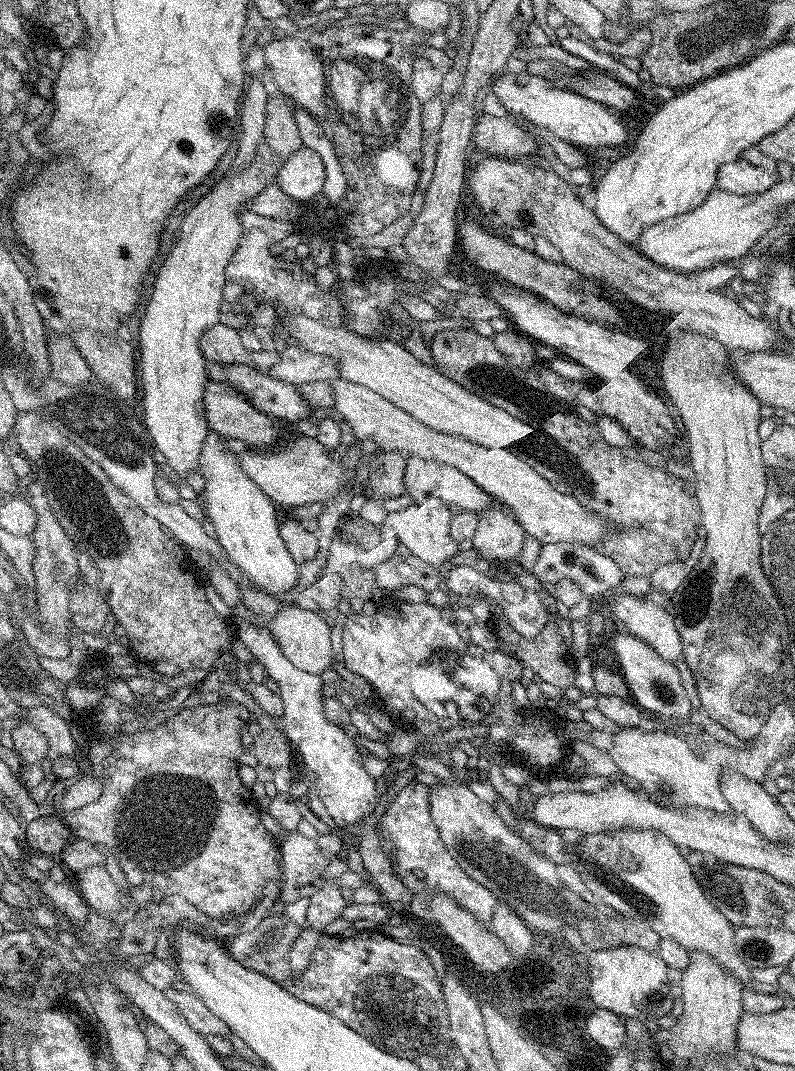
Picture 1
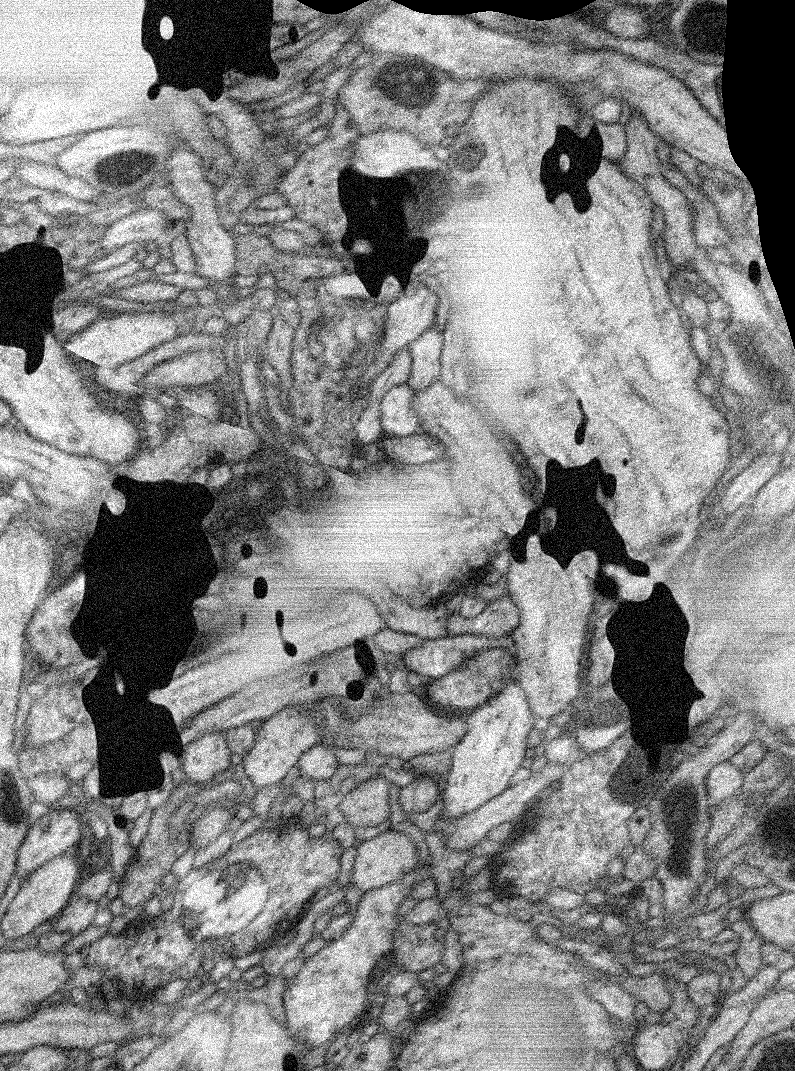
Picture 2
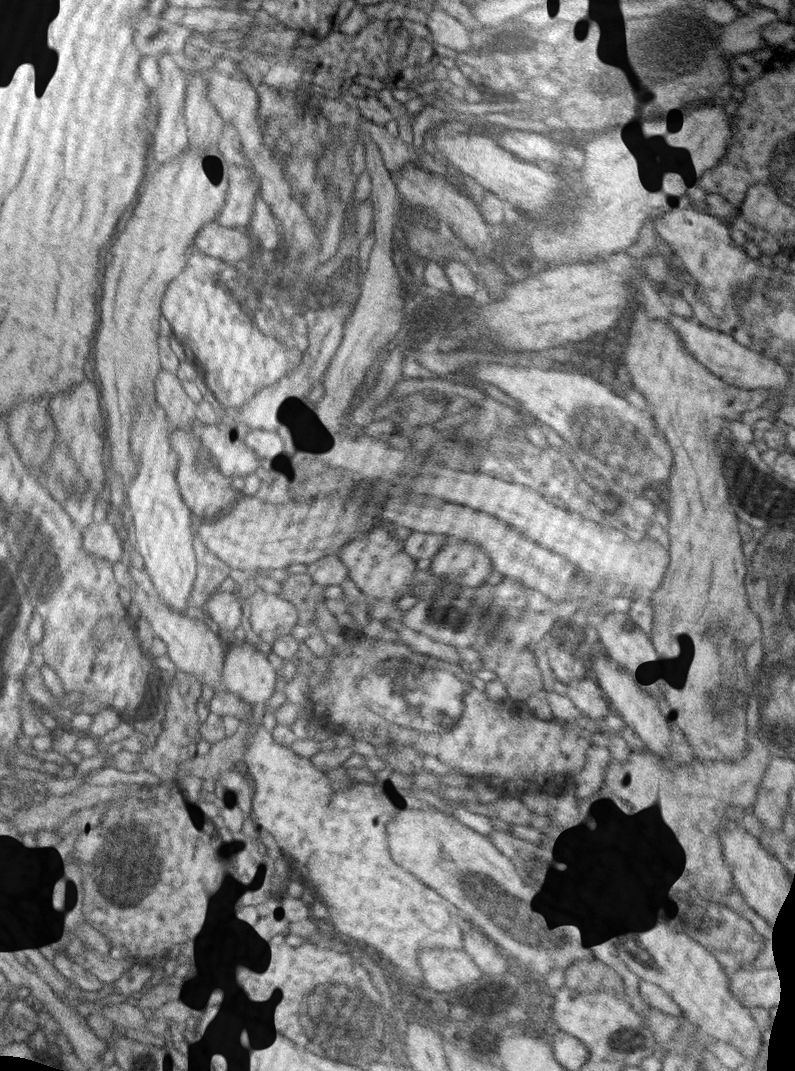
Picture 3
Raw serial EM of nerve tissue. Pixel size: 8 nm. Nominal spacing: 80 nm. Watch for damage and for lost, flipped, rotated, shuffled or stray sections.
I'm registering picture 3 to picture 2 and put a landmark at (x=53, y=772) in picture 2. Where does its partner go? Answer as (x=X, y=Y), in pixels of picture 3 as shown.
(x=628, y=575)

